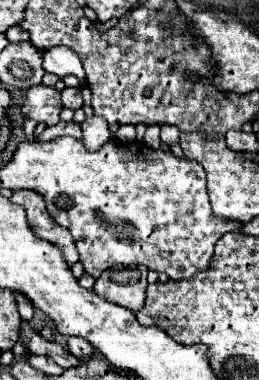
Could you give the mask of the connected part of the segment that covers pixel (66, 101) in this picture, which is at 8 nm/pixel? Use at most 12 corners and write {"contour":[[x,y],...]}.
{"contour":[[65,88],[65,108],[83,108],[81,88]]}

